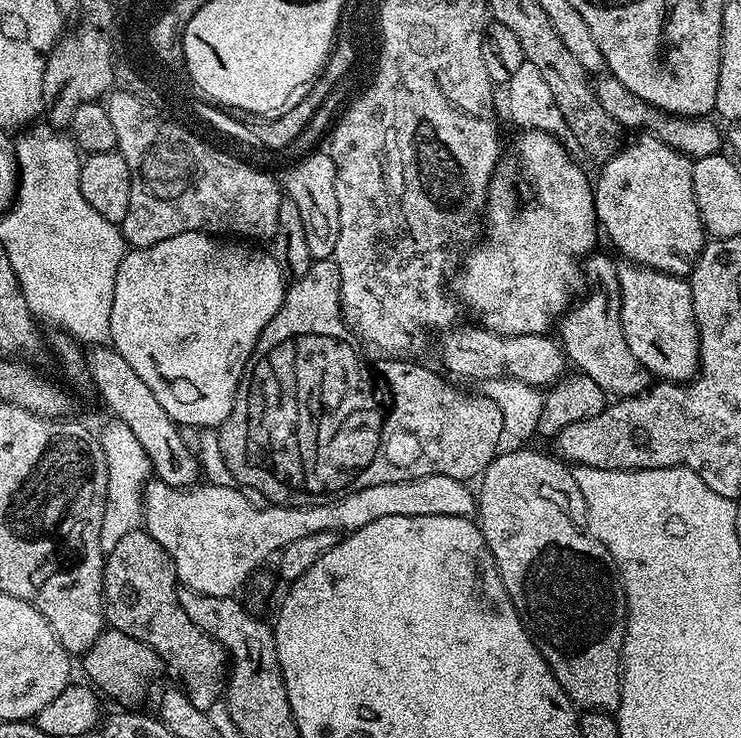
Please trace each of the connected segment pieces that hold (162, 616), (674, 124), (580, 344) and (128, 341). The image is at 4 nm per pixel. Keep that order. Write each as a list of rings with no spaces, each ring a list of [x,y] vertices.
[[[137,530],[126,534],[126,538],[118,538],[118,546],[106,554],[104,562],[104,614],[107,623],[122,634],[130,634],[130,638],[138,638],[138,642],[149,644],[160,655],[161,661],[168,664],[180,675],[179,683],[188,693],[190,702],[198,706],[198,710],[207,712],[210,706],[221,703],[226,692],[226,673],[230,668],[230,657],[215,640],[188,617],[182,610],[182,602],[176,589],[176,567],[170,554],[150,535],[147,530]]]
[[[611,74],[597,75],[594,80],[594,87],[602,110],[606,110],[606,114],[610,114],[610,118],[614,118],[614,122],[619,124],[621,129],[644,128],[640,130],[647,130],[657,140],[666,142],[674,151],[682,152],[689,158],[715,156],[721,151],[722,132],[719,132],[711,124],[711,119],[695,116],[674,116],[662,112],[660,109],[648,105],[642,98],[630,94],[630,90],[626,90],[626,86],[622,86],[622,82],[618,82],[618,78],[614,78]]]
[[[600,256],[596,260],[596,269],[592,272],[592,280],[600,289],[592,292],[581,304],[573,303],[559,321],[560,336],[558,343],[564,349],[565,357],[577,364],[579,371],[585,376],[594,378],[598,386],[606,394],[613,392],[613,397],[627,398],[638,396],[650,384],[650,373],[644,369],[630,354],[630,346],[626,346],[626,338],[620,325],[620,291],[616,268],[608,265],[608,260]]]
[[[183,232],[174,234],[174,238],[166,238],[154,246],[145,248],[133,248],[125,251],[122,262],[118,266],[118,274],[114,278],[114,302],[110,306],[110,341],[111,347],[116,349],[126,362],[130,362],[130,370],[150,386],[154,398],[158,398],[160,411],[169,420],[175,420],[177,425],[201,428],[217,428],[224,423],[224,419],[230,414],[232,403],[236,397],[236,387],[240,385],[244,377],[244,368],[252,357],[254,346],[262,334],[262,330],[278,314],[278,310],[284,301],[286,291],[286,277],[284,271],[278,266],[276,257],[271,251],[259,252],[259,247],[249,246],[244,242],[233,242],[228,238],[217,238],[206,232]]]

